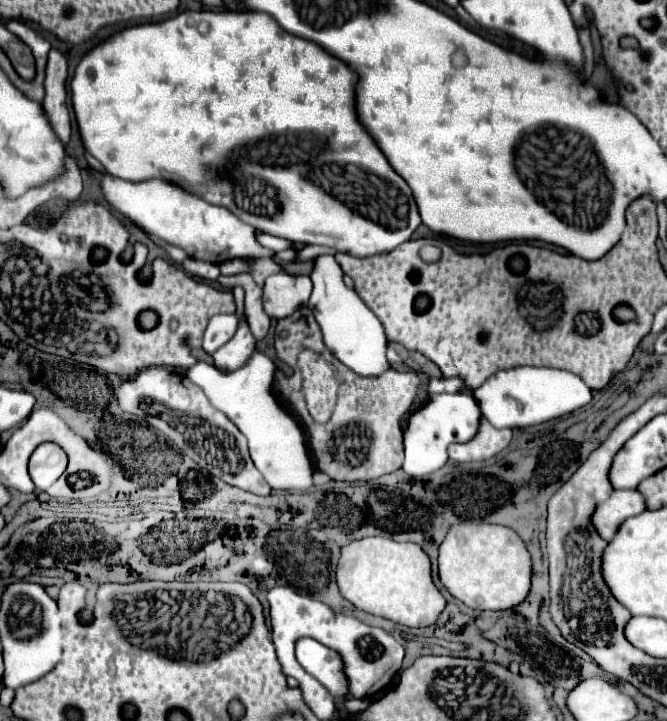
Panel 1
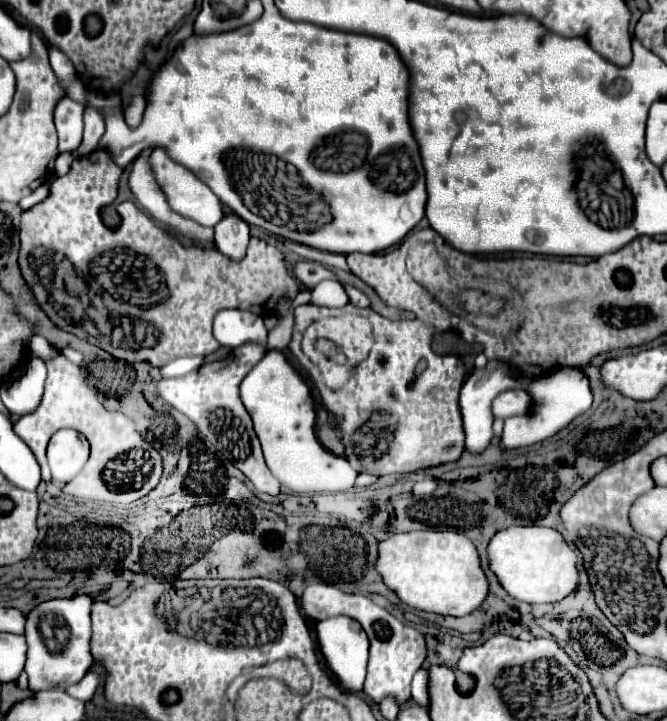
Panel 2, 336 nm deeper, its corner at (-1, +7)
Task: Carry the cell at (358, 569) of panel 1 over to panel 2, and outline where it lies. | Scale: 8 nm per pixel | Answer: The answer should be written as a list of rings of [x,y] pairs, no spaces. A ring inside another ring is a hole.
[[[410,531],[410,533],[398,533],[390,539],[382,541],[378,547],[380,555],[376,561],[378,573],[384,577],[384,583],[404,601],[406,605],[420,609],[420,611],[432,611],[440,615],[468,615],[470,609],[476,611],[488,597],[490,585],[486,579],[486,573],[480,565],[480,553],[476,551],[474,543],[454,531]]]

